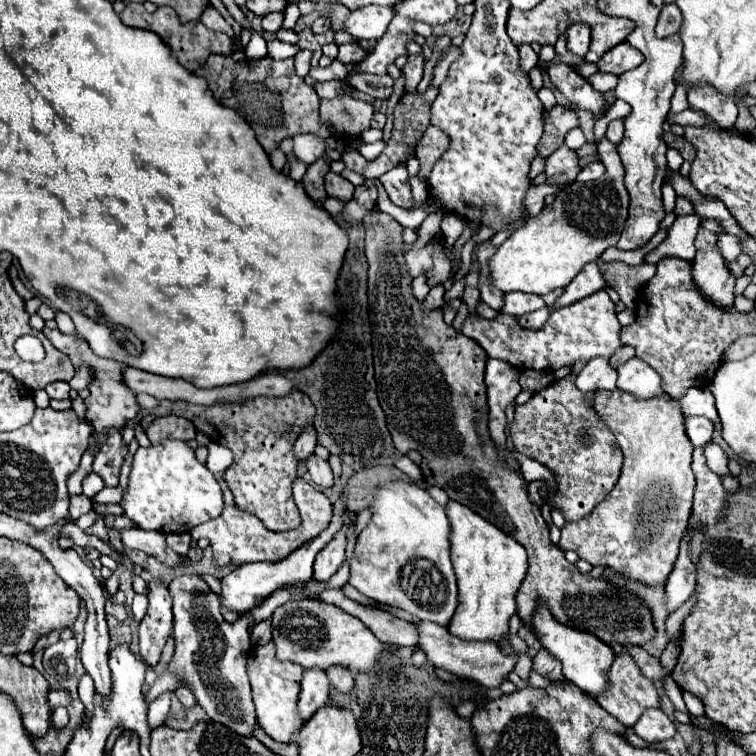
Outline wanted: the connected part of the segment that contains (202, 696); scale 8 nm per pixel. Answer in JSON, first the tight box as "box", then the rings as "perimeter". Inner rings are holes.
{"box":[149,576,259,736],"perimeter":[[[179,576],[169,584],[169,592],[173,598],[173,614],[175,614],[175,620],[173,620],[175,654],[173,654],[171,662],[167,664],[167,672],[157,676],[157,684],[149,694],[149,702],[165,690],[177,690],[181,686],[187,686],[195,694],[197,704],[207,712],[207,716],[213,722],[219,722],[219,724],[231,728],[239,736],[255,736],[255,730],[259,728],[259,724],[257,724],[257,716],[255,716],[255,708],[253,708],[253,700],[251,700],[251,686],[249,686],[249,678],[247,678],[247,670],[245,670],[245,662],[251,652],[251,642],[249,642],[251,620],[245,614],[245,616],[239,616],[235,620],[235,624],[225,622],[219,612],[217,594],[211,592],[211,588],[207,586],[207,582],[201,576]]]}

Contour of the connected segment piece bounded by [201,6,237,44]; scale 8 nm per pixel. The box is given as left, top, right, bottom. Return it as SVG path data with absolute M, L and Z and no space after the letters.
M207 6L207 8L205 8L205 12L203 12L203 16L201 16L201 22L203 22L207 28L211 28L211 30L221 30L221 32L225 32L227 36L231 36L233 44L237 42L237 34L235 34L233 26L231 26L231 24L227 24L227 22L223 20L223 16L221 16L215 8Z

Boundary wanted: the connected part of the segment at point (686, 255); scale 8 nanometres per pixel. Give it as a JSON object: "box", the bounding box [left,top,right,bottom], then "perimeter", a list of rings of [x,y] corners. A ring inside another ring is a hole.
{"box":[643,214,697,264],"perimeter":[[[695,214],[679,216],[675,220],[675,224],[671,226],[667,240],[661,242],[655,250],[647,252],[643,262],[657,264],[665,256],[679,256],[683,260],[693,262],[693,258],[695,258],[695,246],[691,244],[691,234],[695,234],[695,230],[697,230],[697,216]]]}

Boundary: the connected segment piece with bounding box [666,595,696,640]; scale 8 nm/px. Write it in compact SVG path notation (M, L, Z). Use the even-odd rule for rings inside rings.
M692 595L681 607L669 615L666 620L668 640L671 640L681 630L683 620L691 612L695 603L696 598Z

